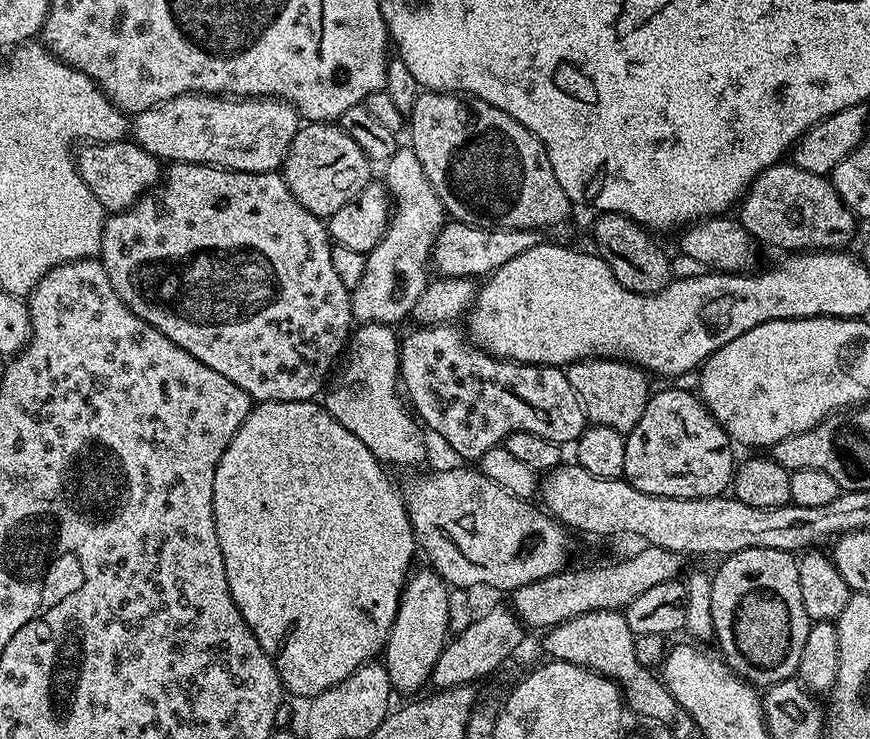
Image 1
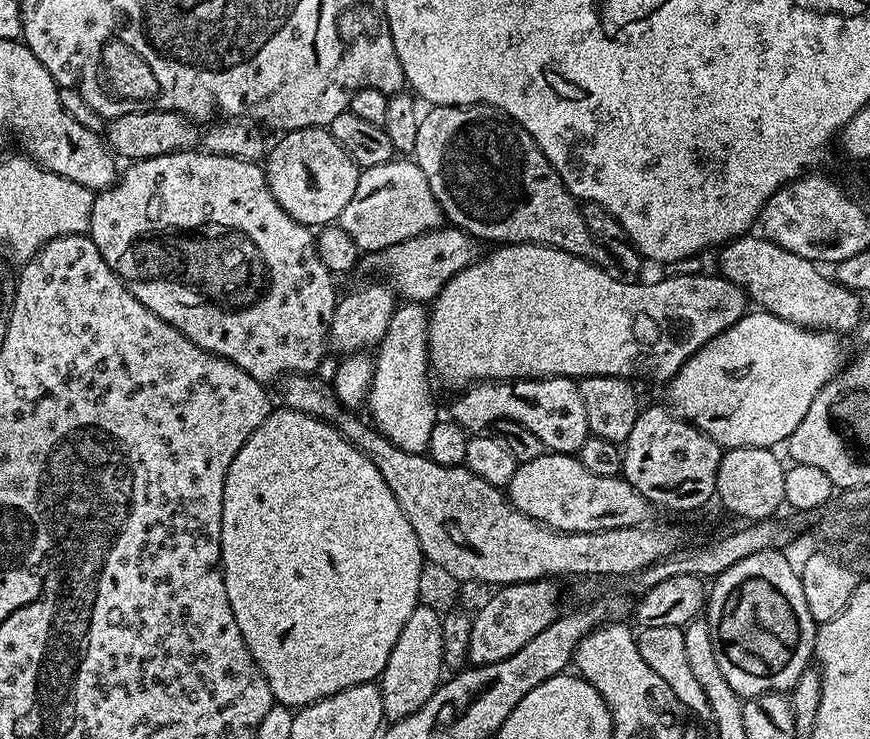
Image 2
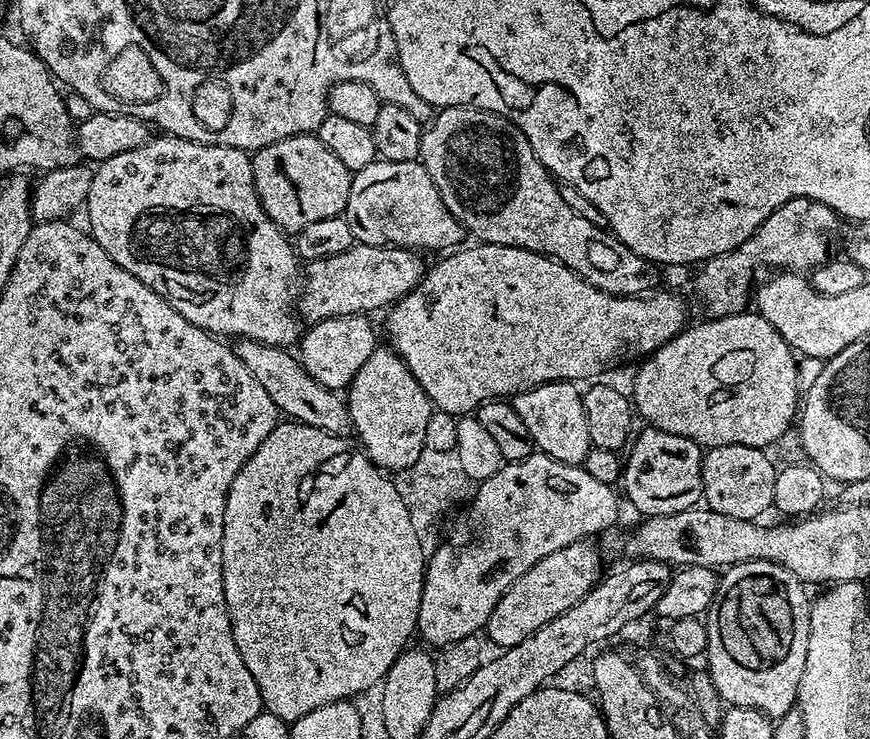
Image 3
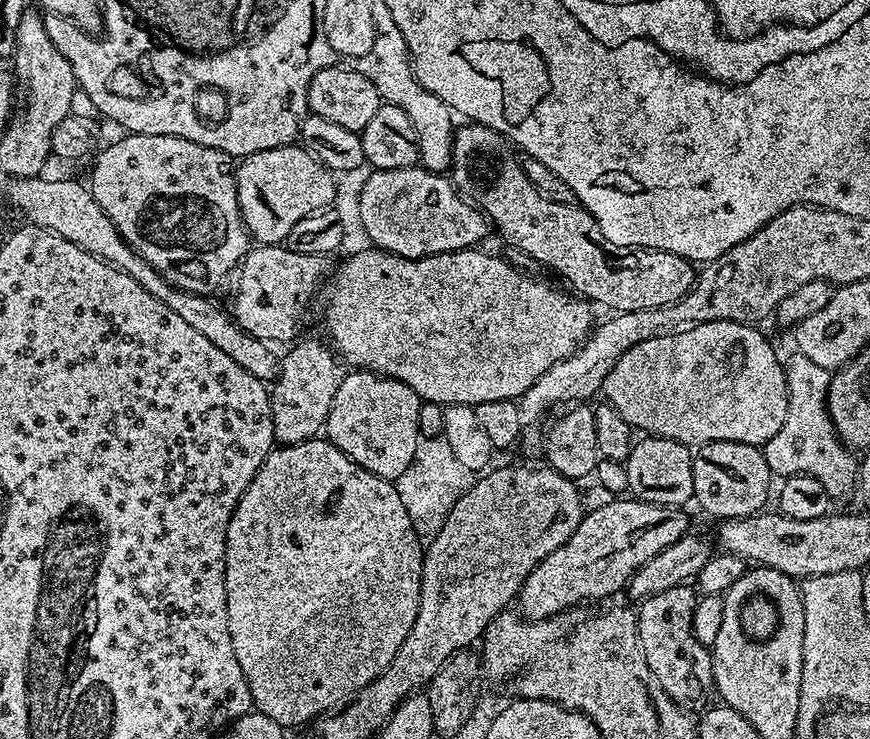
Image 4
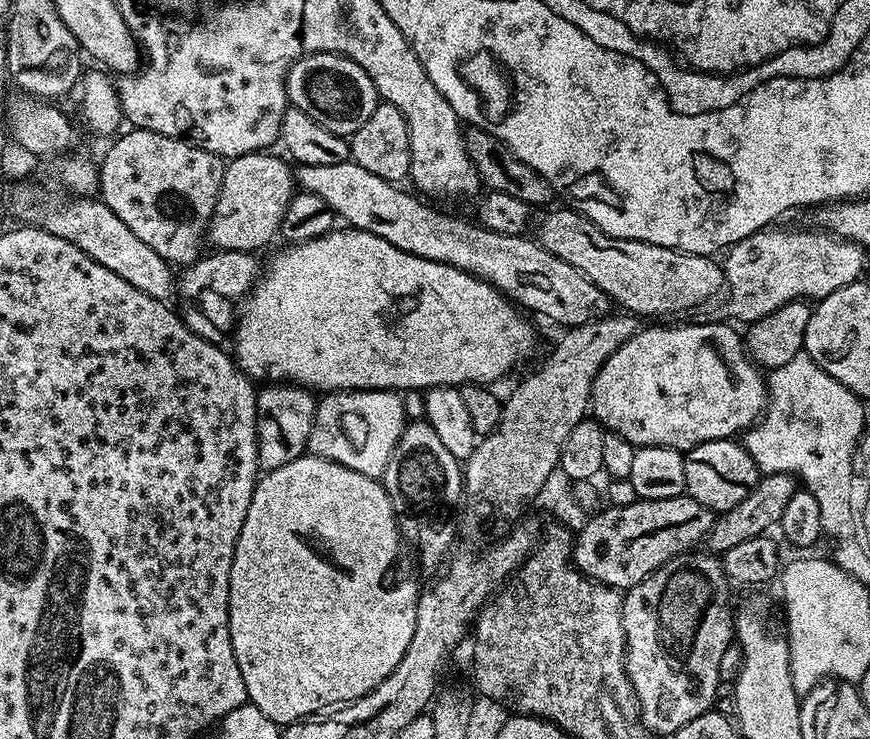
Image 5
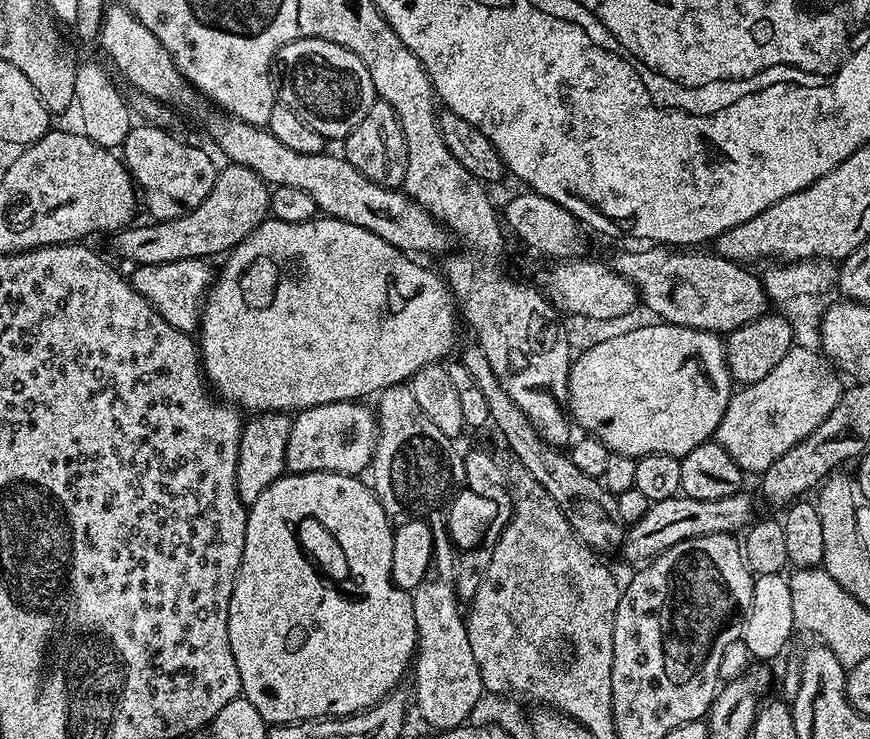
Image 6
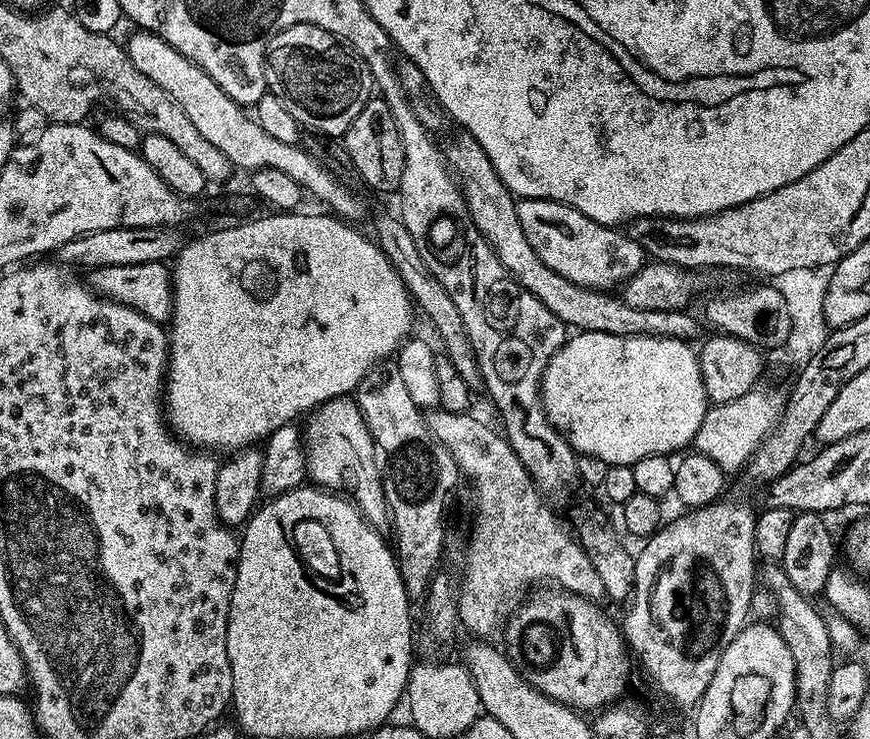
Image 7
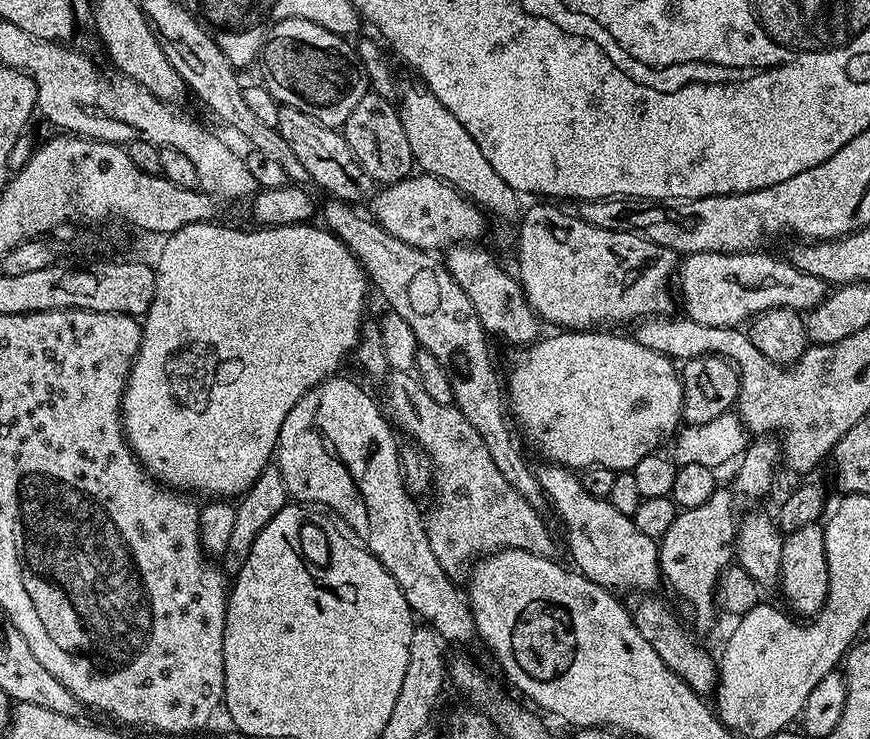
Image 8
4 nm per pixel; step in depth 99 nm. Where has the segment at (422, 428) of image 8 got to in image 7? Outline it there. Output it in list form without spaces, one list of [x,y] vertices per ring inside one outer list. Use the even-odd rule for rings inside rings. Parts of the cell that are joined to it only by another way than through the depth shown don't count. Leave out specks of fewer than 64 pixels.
[[[432,410],[427,413],[428,429],[432,431],[438,438],[438,442],[442,442],[442,446],[446,446],[446,450],[450,450],[450,454],[454,458],[454,462],[460,468],[461,477],[472,479],[472,492],[476,495],[476,509],[472,512],[472,533],[468,536],[468,553],[464,556],[464,573],[458,576],[458,610],[460,611],[460,624],[468,627],[473,637],[476,638],[492,638],[492,635],[499,633],[501,629],[508,623],[508,617],[520,607],[522,601],[540,584],[543,580],[552,580],[553,585],[559,586],[565,592],[573,592],[579,596],[584,596],[587,600],[593,602],[599,601],[605,595],[602,586],[602,578],[598,578],[598,570],[594,570],[594,566],[590,562],[590,558],[580,547],[579,543],[570,535],[569,529],[563,528],[559,520],[556,518],[553,505],[549,503],[545,497],[541,496],[536,483],[530,478],[530,474],[522,466],[522,462],[518,462],[518,454],[514,454],[514,450],[509,446],[507,439],[499,431],[496,432],[488,424],[483,424],[478,417],[472,416],[468,412],[445,412],[443,410]]]

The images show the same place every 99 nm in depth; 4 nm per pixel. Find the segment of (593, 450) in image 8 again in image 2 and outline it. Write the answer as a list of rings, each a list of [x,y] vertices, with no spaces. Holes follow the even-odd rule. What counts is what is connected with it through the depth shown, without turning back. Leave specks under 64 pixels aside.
[[[763,310],[749,311],[741,320],[734,322],[734,326],[730,326],[722,334],[710,338],[710,342],[706,342],[702,345],[702,347],[682,365],[678,370],[678,374],[672,377],[670,381],[670,387],[672,387],[671,411],[675,412],[681,420],[686,420],[689,424],[693,424],[698,431],[704,432],[714,443],[720,445],[721,449],[775,449],[777,447],[776,444],[783,445],[788,437],[794,434],[794,430],[798,430],[798,422],[802,422],[802,418],[806,418],[806,410],[810,410],[810,402],[814,402],[814,398],[818,398],[818,390],[822,390],[822,386],[829,384],[832,377],[835,376],[841,368],[845,367],[844,344],[840,340],[843,339],[834,332],[800,328],[797,324],[786,322],[782,318],[778,318],[774,314]]]

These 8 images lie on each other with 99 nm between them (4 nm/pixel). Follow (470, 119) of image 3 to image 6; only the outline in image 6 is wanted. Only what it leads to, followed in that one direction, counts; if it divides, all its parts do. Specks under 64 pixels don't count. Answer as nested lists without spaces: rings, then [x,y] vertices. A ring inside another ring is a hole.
[[[644,246],[641,252],[620,252],[610,260],[611,268],[635,286],[639,299],[665,324],[677,324],[703,332],[727,334],[754,322],[769,311],[770,301],[763,279],[745,265],[716,255],[712,250],[673,250],[668,246]]]

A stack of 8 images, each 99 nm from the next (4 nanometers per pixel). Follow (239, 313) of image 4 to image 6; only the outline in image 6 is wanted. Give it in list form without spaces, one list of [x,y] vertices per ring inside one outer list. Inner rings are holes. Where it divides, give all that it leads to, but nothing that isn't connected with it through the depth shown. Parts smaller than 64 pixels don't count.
[[[194,258],[161,264],[137,264],[131,269],[130,283],[135,292],[142,294],[142,298],[146,298],[146,302],[150,302],[150,306],[154,306],[154,310],[158,310],[170,326],[174,326],[174,330],[192,334],[199,329],[204,298],[214,279],[214,268],[208,264],[211,263],[207,259]]]

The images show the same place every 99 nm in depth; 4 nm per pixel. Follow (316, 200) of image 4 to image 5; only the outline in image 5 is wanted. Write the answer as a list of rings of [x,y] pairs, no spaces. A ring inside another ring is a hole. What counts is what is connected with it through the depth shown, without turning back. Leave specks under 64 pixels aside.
[[[265,150],[262,152],[251,152],[250,154],[242,154],[241,156],[231,157],[224,165],[224,177],[222,178],[222,186],[218,194],[218,202],[214,206],[214,214],[212,219],[208,221],[206,229],[206,240],[213,249],[223,250],[225,252],[250,252],[253,254],[259,253],[259,248],[264,248],[272,239],[277,239],[280,223],[282,222],[282,214],[286,214],[286,206],[292,201],[294,195],[294,172],[290,167],[288,169],[289,161],[287,159],[279,160],[276,156],[271,156],[271,151]]]

